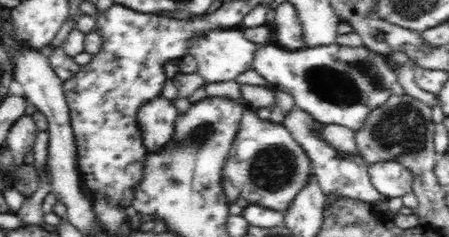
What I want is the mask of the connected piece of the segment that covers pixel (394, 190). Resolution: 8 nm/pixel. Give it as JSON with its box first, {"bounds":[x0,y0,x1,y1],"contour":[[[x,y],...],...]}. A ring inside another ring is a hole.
{"bounds":[369,160,414,197],"contour":[[[395,160],[376,162],[369,166],[374,189],[385,197],[403,197],[414,190],[413,173]]]}

